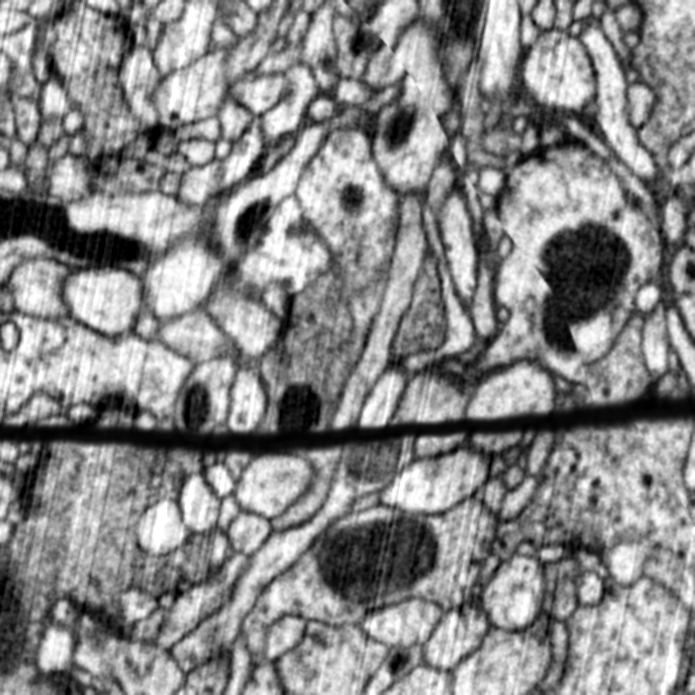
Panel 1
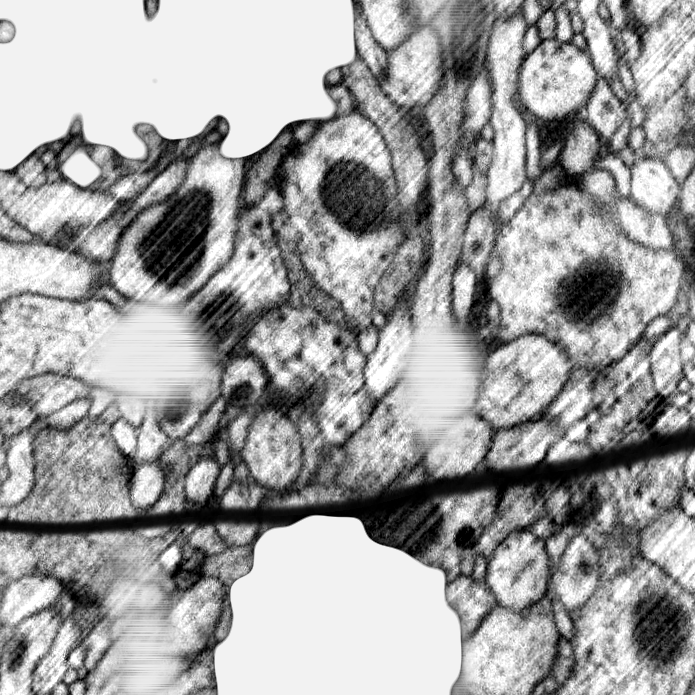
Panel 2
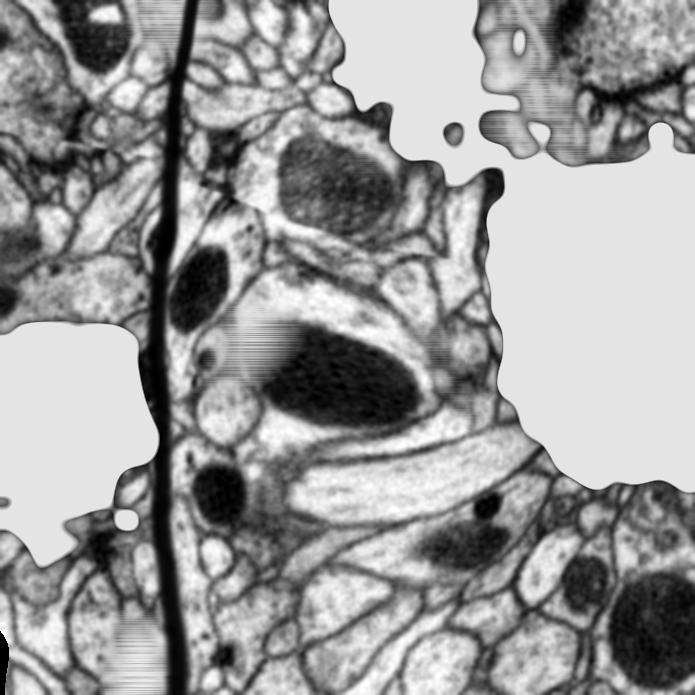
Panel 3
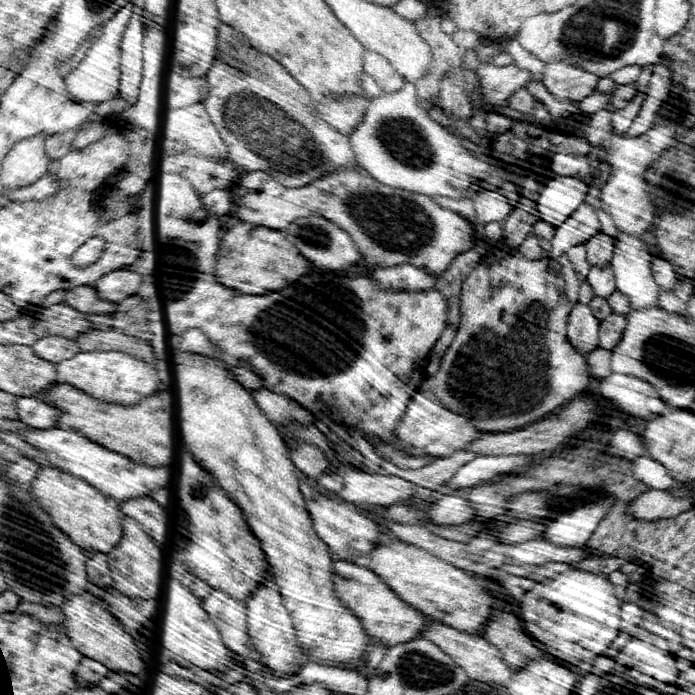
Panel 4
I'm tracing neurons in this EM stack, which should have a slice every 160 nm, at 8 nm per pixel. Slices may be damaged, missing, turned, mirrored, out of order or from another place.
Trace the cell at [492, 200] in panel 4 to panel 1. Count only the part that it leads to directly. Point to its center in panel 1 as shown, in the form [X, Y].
[286, 117]

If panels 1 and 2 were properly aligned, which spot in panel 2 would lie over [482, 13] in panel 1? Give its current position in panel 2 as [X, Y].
[490, 23]

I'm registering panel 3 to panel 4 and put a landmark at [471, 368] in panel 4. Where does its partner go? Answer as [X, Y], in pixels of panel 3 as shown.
[320, 219]

